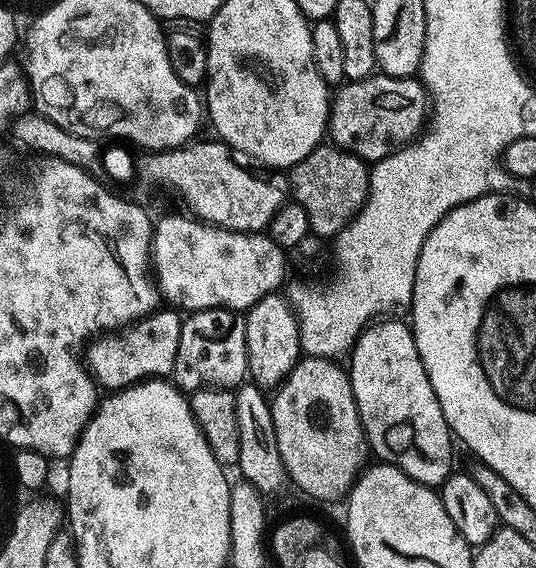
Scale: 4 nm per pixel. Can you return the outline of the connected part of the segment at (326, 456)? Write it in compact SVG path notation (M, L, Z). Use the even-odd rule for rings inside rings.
M316 357L302 358L293 366L285 382L272 396L273 424L275 437L279 445L279 453L285 462L285 470L290 480L297 482L301 491L314 495L317 499L337 499L348 496L362 474L367 455L365 430L361 428L361 418L357 412L357 402L353 396L353 386L346 368L332 359Z

